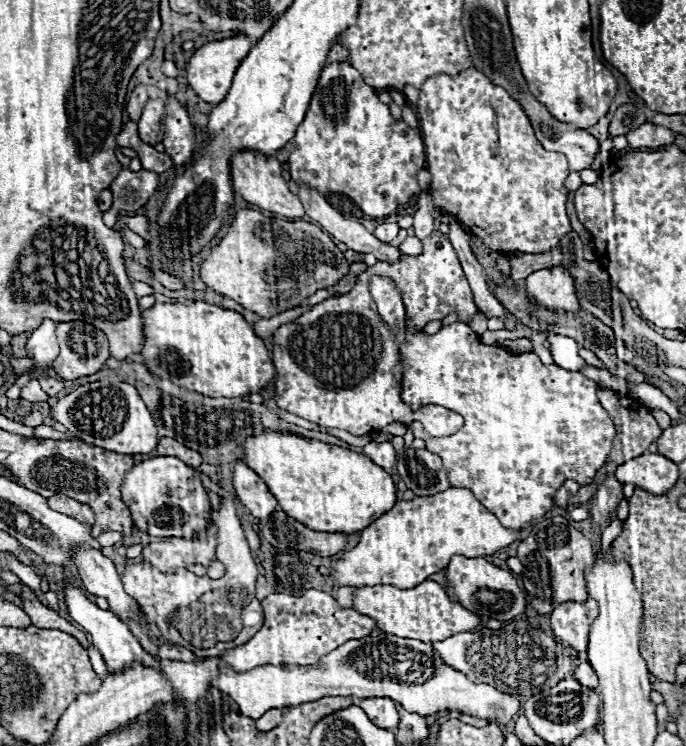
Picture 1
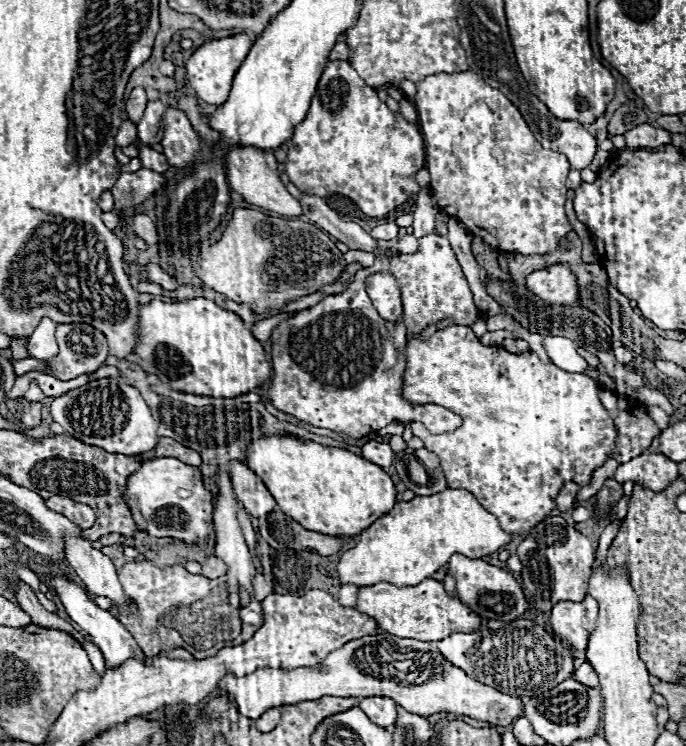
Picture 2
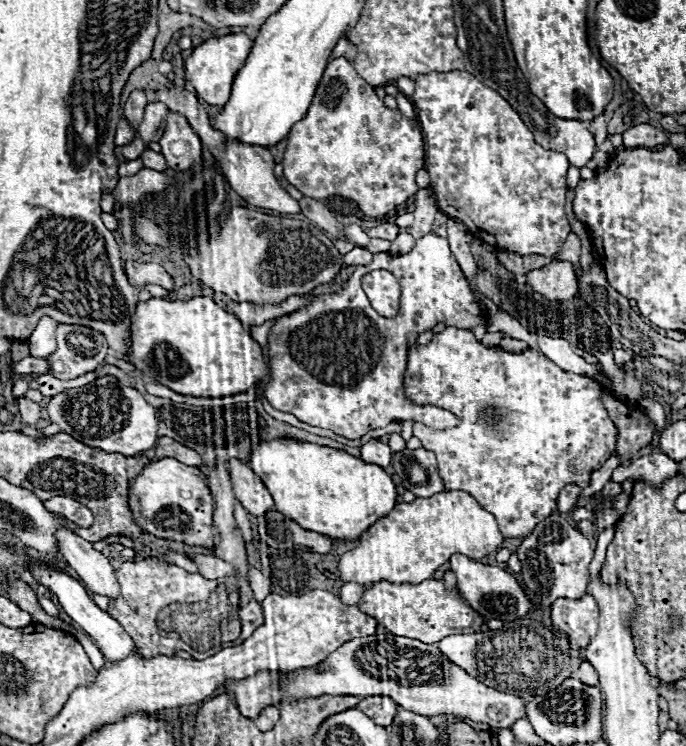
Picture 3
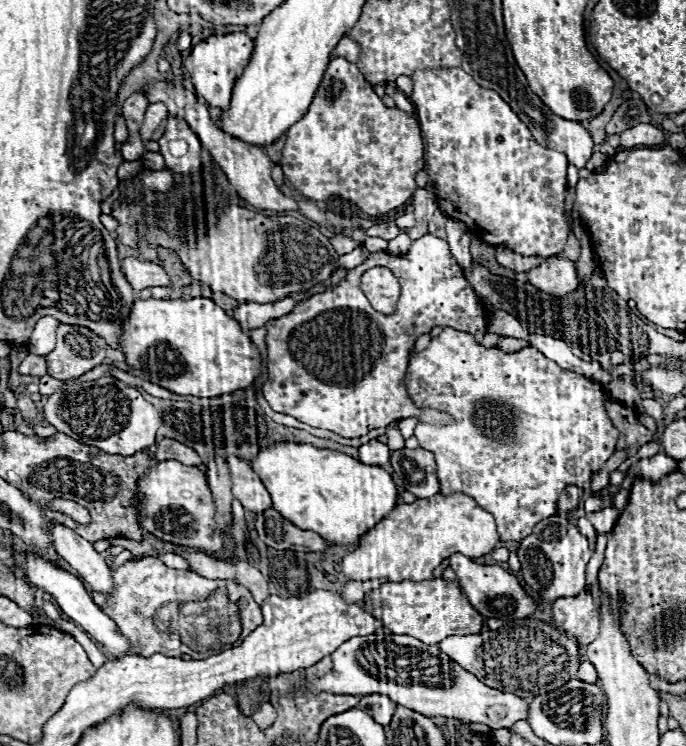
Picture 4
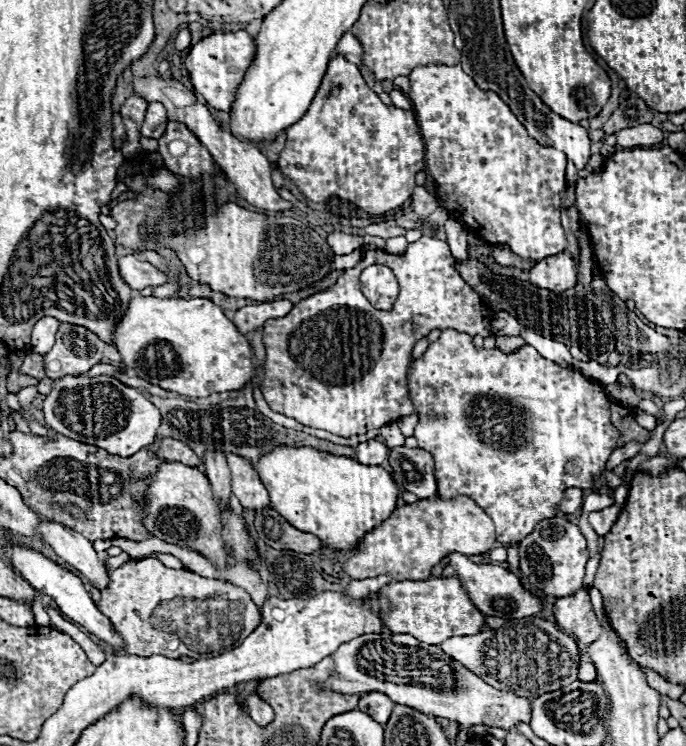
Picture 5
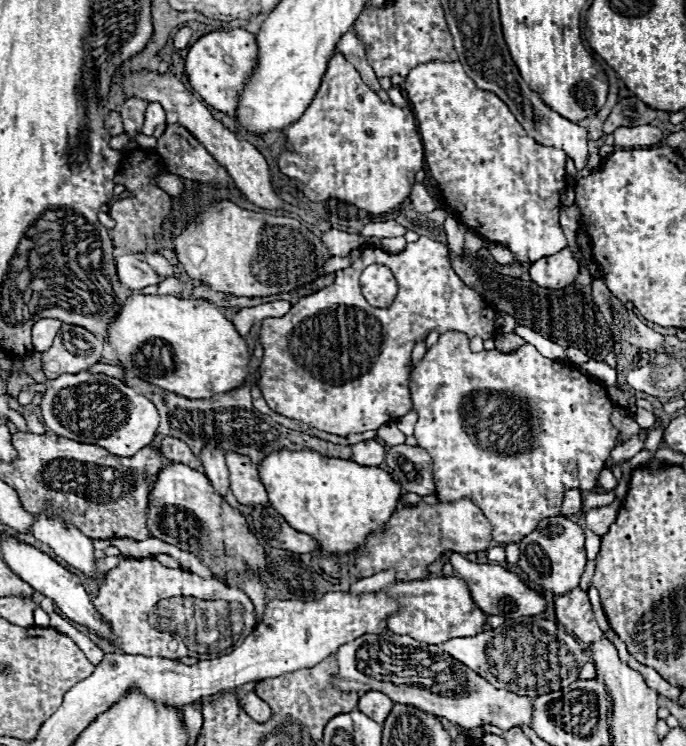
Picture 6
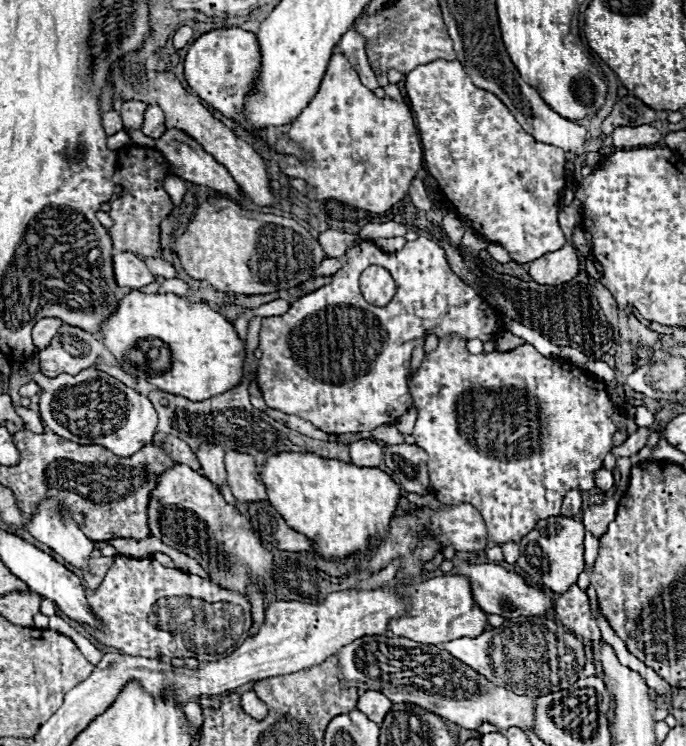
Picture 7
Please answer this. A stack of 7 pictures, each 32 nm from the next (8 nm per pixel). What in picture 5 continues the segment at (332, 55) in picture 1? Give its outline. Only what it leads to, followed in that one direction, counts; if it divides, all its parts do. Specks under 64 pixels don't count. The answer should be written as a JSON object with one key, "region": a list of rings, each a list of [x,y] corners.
{"region":[[[346,32],[346,34],[340,38],[340,42],[338,42],[336,50],[334,50],[334,56],[336,56],[336,54],[338,54],[338,56],[344,56],[348,62],[360,66],[362,46],[360,46],[360,42],[358,42],[350,32]]]}

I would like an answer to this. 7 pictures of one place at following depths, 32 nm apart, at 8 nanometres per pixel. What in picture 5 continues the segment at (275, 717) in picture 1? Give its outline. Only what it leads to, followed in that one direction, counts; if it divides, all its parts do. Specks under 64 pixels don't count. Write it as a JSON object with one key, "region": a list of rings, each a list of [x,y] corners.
{"region":[[[248,696],[246,698],[246,704],[248,704],[248,710],[250,710],[250,716],[256,724],[260,726],[268,726],[272,720],[274,720],[274,710],[268,702],[264,700],[258,700],[256,696]]]}

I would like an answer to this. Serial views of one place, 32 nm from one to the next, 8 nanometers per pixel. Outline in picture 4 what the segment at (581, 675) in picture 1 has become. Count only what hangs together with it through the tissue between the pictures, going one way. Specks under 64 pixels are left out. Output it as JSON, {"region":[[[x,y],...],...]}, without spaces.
{"region":[[[582,662],[580,664],[580,670],[576,674],[578,680],[584,680],[586,684],[596,684],[598,682],[598,674],[596,674],[596,669],[590,662]]]}

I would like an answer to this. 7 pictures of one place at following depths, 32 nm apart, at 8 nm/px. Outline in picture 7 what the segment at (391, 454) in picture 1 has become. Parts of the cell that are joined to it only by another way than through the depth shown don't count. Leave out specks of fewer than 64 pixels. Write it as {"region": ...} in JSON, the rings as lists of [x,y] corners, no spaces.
{"region":[[[360,440],[350,444],[350,462],[356,466],[380,466],[380,462],[384,460],[384,446],[372,442],[372,440]]]}

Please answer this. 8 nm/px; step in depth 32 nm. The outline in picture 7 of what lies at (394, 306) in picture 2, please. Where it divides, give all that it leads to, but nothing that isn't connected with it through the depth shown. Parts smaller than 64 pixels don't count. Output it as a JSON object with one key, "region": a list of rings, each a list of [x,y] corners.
{"region":[[[368,266],[360,276],[360,288],[364,298],[374,306],[386,306],[396,294],[396,284],[382,266]]]}

